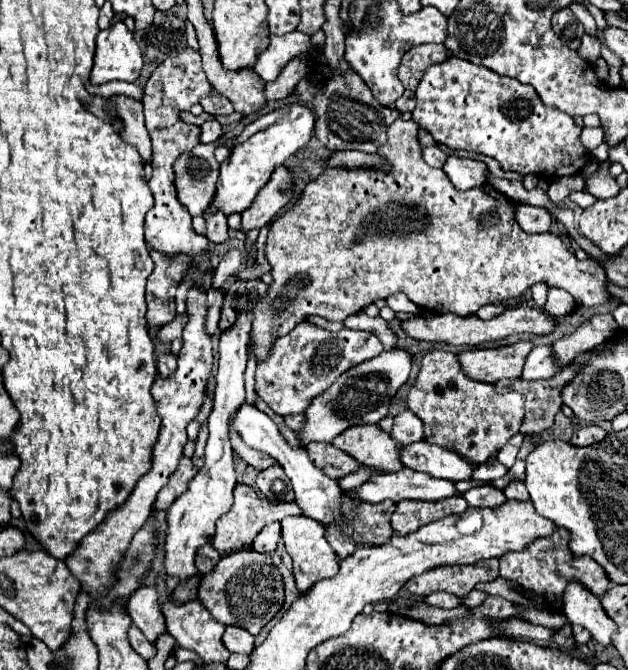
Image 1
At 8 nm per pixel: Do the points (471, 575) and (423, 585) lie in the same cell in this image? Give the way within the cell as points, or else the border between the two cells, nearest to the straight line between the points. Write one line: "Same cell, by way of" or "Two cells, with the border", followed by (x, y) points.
Same cell, by way of (448, 578)

